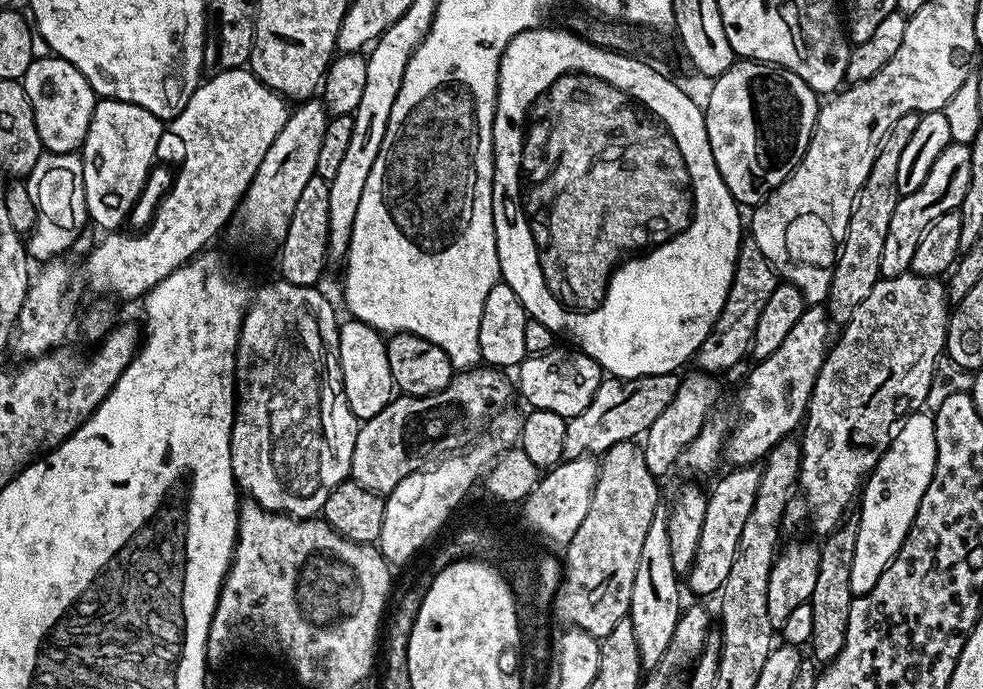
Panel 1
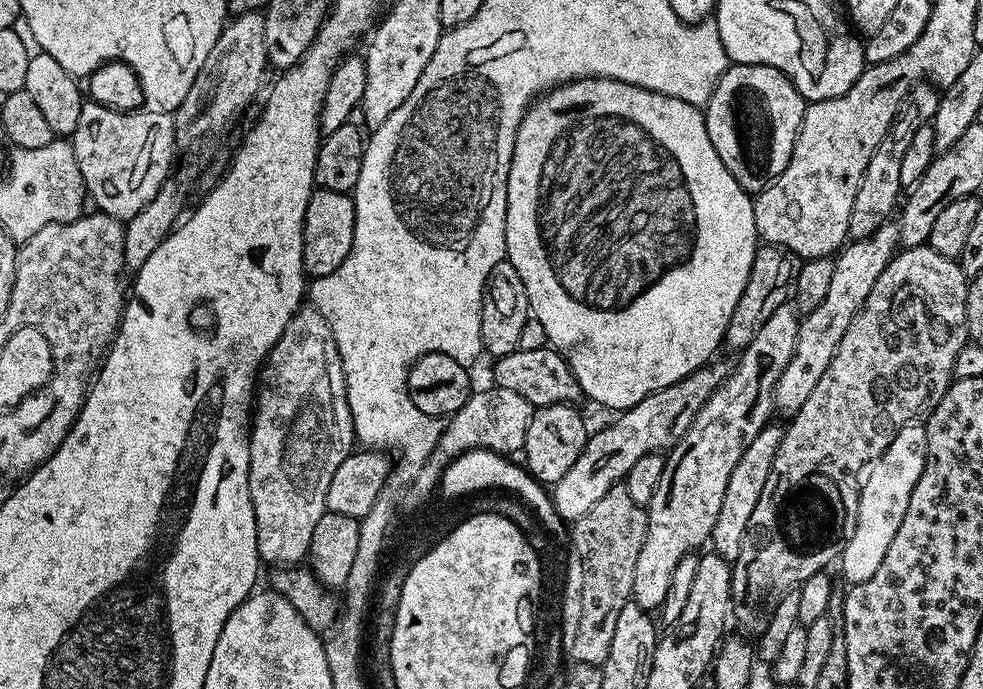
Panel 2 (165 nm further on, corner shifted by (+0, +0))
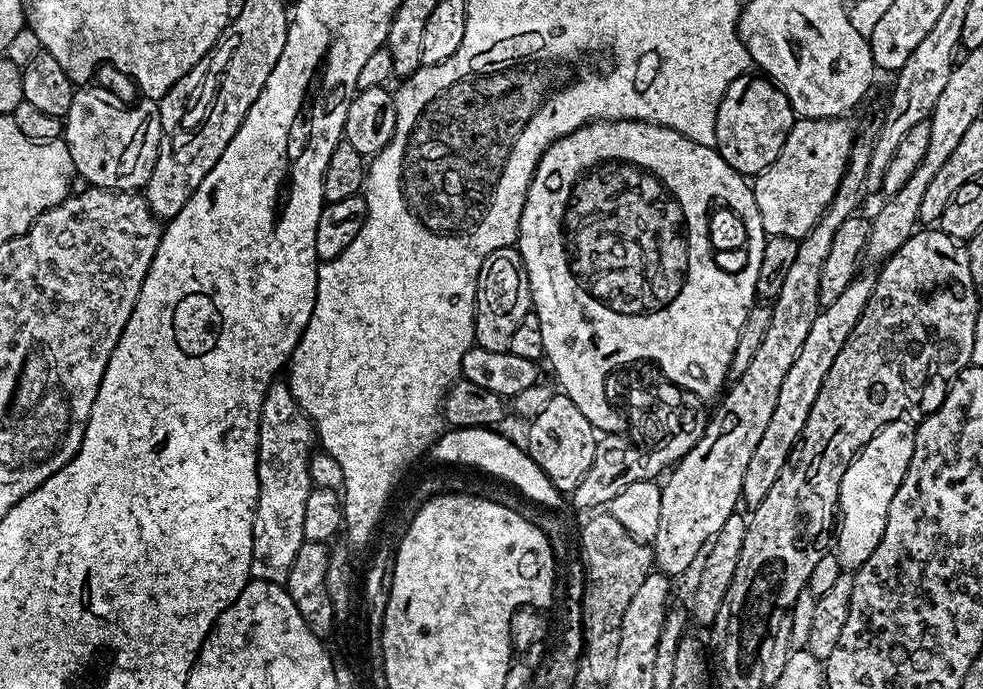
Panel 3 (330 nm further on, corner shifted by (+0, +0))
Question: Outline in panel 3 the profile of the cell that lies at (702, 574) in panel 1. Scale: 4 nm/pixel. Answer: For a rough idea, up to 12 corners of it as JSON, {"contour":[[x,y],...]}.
{"contour":[[875,275],[823,305],[746,466],[742,500],[778,482]]}

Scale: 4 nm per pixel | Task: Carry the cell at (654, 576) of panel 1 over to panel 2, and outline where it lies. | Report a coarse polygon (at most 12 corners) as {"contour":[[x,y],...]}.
{"contour":[[795,307],[774,310],[667,453],[632,600],[666,602],[774,412]]}

